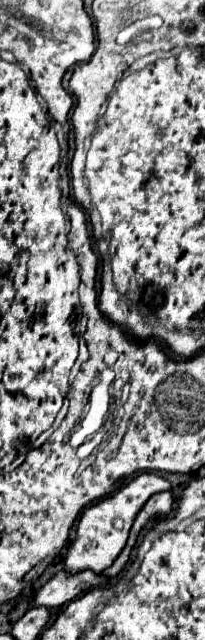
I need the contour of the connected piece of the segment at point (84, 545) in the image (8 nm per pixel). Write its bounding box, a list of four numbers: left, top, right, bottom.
[65,472,171,574]

